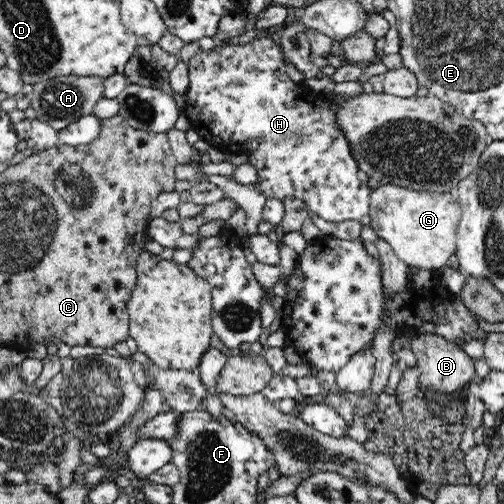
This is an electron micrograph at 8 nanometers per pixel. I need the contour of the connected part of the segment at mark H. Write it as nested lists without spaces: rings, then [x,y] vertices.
[[[270,37],[256,38],[248,44],[240,45],[223,45],[216,47],[214,52],[202,51],[193,56],[188,63],[189,66],[189,90],[186,92],[186,104],[184,107],[185,117],[190,122],[190,129],[196,130],[200,139],[205,140],[209,145],[219,148],[228,154],[238,156],[239,154],[247,154],[250,164],[254,164],[257,170],[256,188],[269,198],[278,198],[280,200],[285,197],[298,198],[302,200],[310,211],[313,211],[322,219],[328,222],[342,222],[343,220],[360,221],[363,216],[368,215],[369,199],[372,188],[356,177],[358,171],[358,163],[354,161],[352,153],[350,153],[349,141],[344,137],[343,132],[336,127],[336,116],[332,109],[335,108],[336,96],[324,96],[324,94],[312,94],[304,84],[295,84],[290,80],[290,76],[286,73],[286,64],[283,62],[280,45],[276,45]]]

